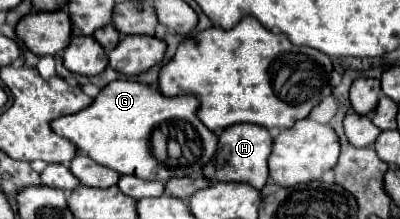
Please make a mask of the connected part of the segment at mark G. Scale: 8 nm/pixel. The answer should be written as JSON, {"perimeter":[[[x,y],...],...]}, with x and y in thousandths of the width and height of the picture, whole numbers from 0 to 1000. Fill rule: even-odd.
{"perimeter":[[[295,361],[270,379],[220,498],[130,553],[130,589],[145,616],[175,635],[225,726],[295,781],[300,799],[420,826],[425,808],[505,790],[505,772],[540,699],[545,626],[495,543],[495,489],[500,461],[480,434],[415,443],[380,388]],[[415,553],[425,553],[430,580],[425,616],[455,662],[455,717],[445,763],[420,763],[400,744],[380,699],[380,598]]]}

